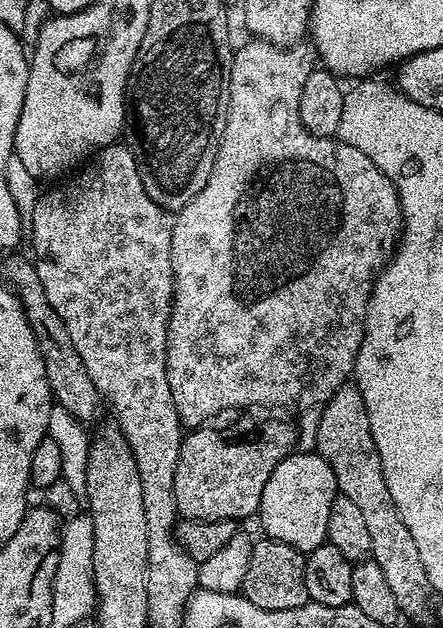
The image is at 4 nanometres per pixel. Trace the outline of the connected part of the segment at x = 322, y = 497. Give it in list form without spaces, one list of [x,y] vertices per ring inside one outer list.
[[[295,451],[276,463],[276,471],[272,471],[264,486],[264,495],[260,495],[256,521],[262,524],[261,532],[265,536],[288,543],[288,547],[305,555],[327,544],[328,515],[332,515],[332,503],[339,495],[336,475],[332,475],[332,467],[328,467],[320,454]]]

